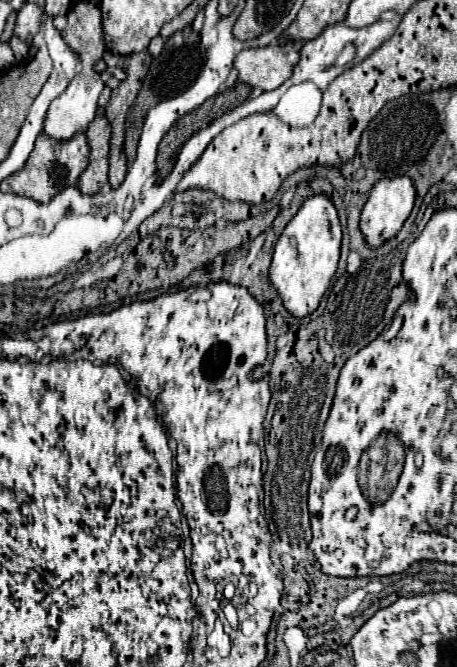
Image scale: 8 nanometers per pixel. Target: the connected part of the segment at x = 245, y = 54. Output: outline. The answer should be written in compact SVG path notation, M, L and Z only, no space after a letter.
M292 40L286 44L270 44L264 48L248 48L242 50L234 66L238 70L238 82L246 82L252 88L258 86L262 90L274 90L284 84L294 66L300 60L300 42Z

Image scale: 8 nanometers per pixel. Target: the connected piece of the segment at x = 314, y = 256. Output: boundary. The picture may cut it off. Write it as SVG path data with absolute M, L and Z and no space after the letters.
M324 194L304 200L296 216L286 224L284 232L276 242L268 278L278 290L284 308L292 316L304 318L318 308L338 266L340 240L342 240L342 228L338 222L336 208Z

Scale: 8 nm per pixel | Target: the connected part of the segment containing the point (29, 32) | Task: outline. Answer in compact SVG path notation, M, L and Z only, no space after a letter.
M24 4L22 10L16 14L16 26L14 26L14 34L24 40L24 42L32 42L32 38L36 36L38 28L40 28L40 6L36 4Z

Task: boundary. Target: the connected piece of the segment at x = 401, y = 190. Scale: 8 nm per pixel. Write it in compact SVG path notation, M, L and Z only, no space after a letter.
M408 176L386 178L386 180L378 180L378 184L374 184L374 188L370 190L370 198L366 200L366 204L362 208L362 216L360 216L360 230L372 250L376 250L380 244L394 238L400 232L404 220L412 212L414 200L416 200L416 190Z

